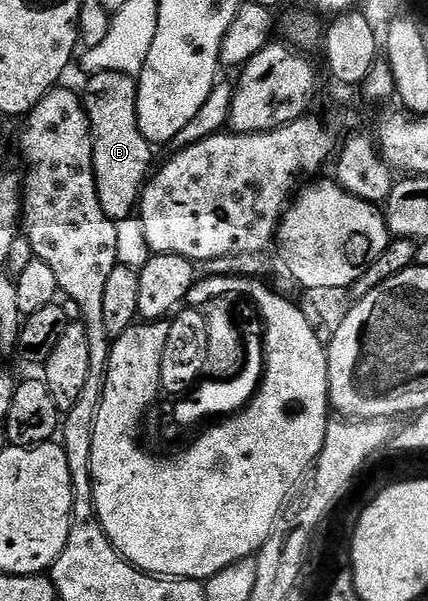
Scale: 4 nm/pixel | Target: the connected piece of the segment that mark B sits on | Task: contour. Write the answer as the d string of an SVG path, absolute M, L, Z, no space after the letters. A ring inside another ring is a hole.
M105 71L89 76L85 80L86 91L84 90L84 102L86 105L86 115L90 119L90 131L94 134L94 176L98 186L98 196L100 197L100 209L110 219L129 219L135 214L142 198L142 188L148 182L152 166L150 162L154 159L155 148L140 133L138 124L138 81L133 75L116 73L115 71Z

